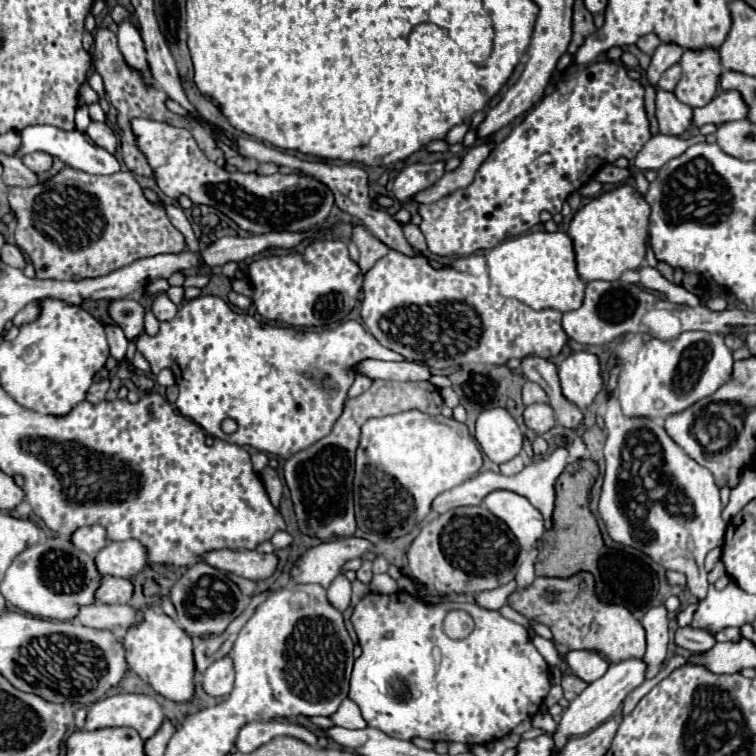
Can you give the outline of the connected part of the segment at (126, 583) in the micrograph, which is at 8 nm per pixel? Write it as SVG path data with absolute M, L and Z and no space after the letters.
M104 576L94 598L96 602L104 602L104 604L126 604L132 596L132 590L134 588L130 580L116 578L116 576Z

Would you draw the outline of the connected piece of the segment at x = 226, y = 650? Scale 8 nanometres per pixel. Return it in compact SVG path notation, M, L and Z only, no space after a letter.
M266 592L254 596L250 600L250 604L246 606L246 610L218 636L208 636L208 638L200 638L194 642L194 666L196 672L202 674L212 662L216 662L218 658L224 658L230 654L232 646L234 646L234 638L238 638L238 632L242 630L242 626L246 624L246 620L250 618L250 614L254 612L254 608L266 600Z

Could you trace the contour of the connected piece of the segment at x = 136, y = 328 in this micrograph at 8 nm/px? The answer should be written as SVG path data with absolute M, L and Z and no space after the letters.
M116 300L110 302L110 316L112 322L118 324L126 338L138 338L144 332L144 308L136 300Z

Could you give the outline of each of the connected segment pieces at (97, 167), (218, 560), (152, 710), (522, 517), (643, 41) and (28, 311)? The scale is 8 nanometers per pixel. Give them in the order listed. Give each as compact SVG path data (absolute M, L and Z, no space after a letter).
M28 126L20 132L20 136L22 136L22 144L16 152L18 158L22 158L24 154L30 154L30 152L46 152L46 154L62 160L66 166L70 166L74 170L88 172L88 174L114 174L120 170L118 160L110 152L106 152L104 148L92 144L86 138L86 134L80 130L66 132L66 130L60 130L54 126Z
M210 550L202 554L202 562L242 578L266 580L274 574L278 558L276 554L260 554L256 550Z
M114 694L94 702L88 710L86 730L106 726L134 728L142 740L148 740L164 722L162 706L152 696L142 694Z
M494 490L482 500L482 504L508 524L522 548L530 550L540 540L544 532L544 518L520 494L514 494L510 490Z
M646 34L646 36L642 36L638 42L636 42L636 46L644 52L644 54L654 54L654 50L658 48L658 44L660 44L660 38L656 36L656 34Z
M32 302L32 304L28 304L26 308L22 308L16 316L14 316L14 326L24 326L24 324L28 324L28 322L32 322L32 320L36 320L36 316L38 316L38 304L36 302Z

